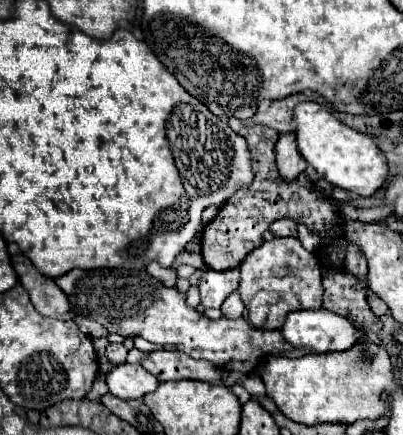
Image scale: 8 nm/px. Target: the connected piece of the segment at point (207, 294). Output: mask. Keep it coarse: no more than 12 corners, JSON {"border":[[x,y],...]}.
{"border":[[205,268],[199,282],[201,306],[219,308],[239,286],[239,268]]}

